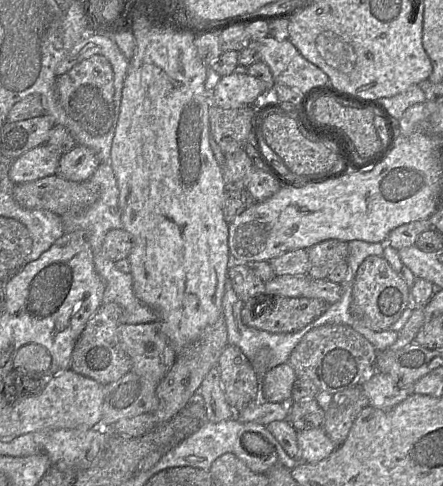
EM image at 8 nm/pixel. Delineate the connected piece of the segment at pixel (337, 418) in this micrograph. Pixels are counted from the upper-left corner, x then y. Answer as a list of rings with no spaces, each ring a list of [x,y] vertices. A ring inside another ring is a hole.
[[[360,385],[333,394],[322,428],[337,447],[345,441],[353,422],[368,404]]]

